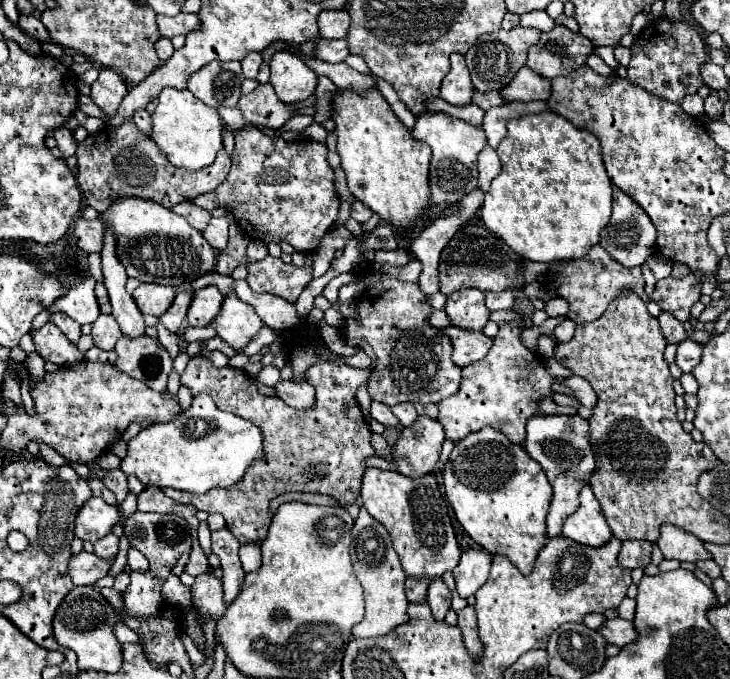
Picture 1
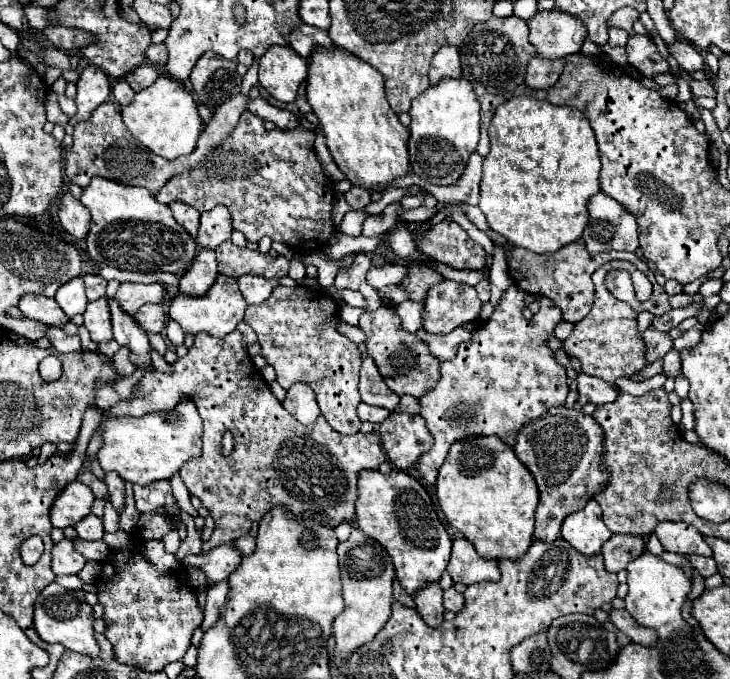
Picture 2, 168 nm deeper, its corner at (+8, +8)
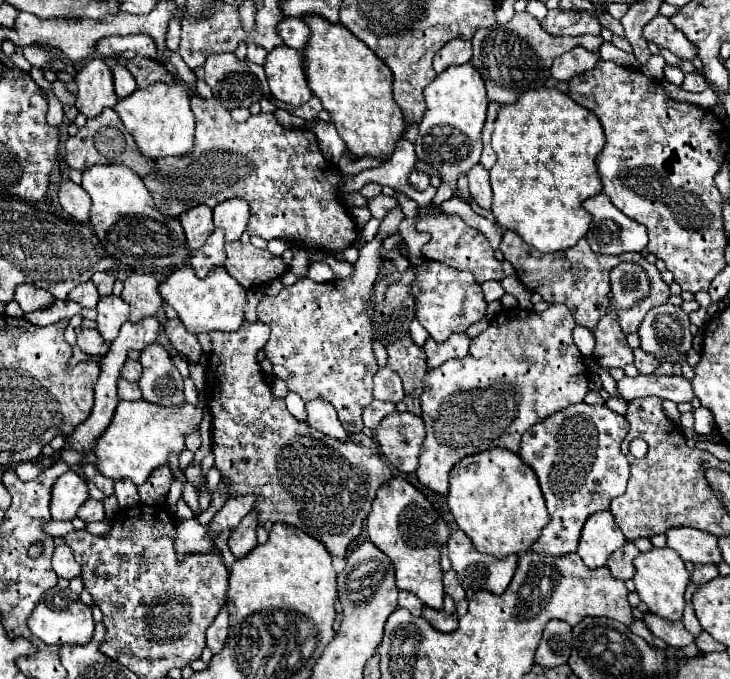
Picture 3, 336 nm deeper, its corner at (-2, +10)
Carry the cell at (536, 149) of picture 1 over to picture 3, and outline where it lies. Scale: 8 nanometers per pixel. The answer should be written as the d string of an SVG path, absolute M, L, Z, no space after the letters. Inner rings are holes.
M540 87L522 93L514 103L500 105L496 127L492 133L492 149L496 153L496 165L490 171L490 183L494 191L492 213L496 221L510 231L516 231L528 245L542 253L554 253L570 249L582 239L592 221L590 213L582 209L582 201L602 191L600 173L596 169L596 157L604 147L604 129L598 117L586 107L572 101L560 89Z

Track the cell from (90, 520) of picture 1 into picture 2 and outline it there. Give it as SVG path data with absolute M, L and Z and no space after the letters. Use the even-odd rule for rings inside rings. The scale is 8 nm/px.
M74 481L58 497L60 499L54 501L54 507L50 513L54 527L60 527L60 529L74 527L80 519L90 515L90 509L94 503L94 495L90 487Z

